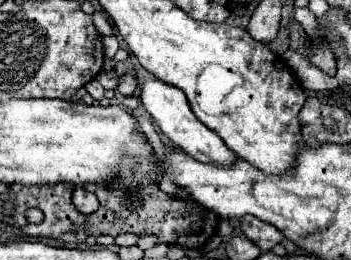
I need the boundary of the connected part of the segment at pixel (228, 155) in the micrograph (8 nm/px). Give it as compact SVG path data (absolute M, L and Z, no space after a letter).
M151 78L151 80L143 82L141 104L151 114L151 118L161 128L161 132L175 146L179 146L185 154L193 156L195 160L201 160L203 164L233 164L233 160L237 158L213 130L209 130L203 122L197 120L197 116L189 108L187 96L179 88L169 86L169 84L165 84L165 82L157 80L157 78Z

